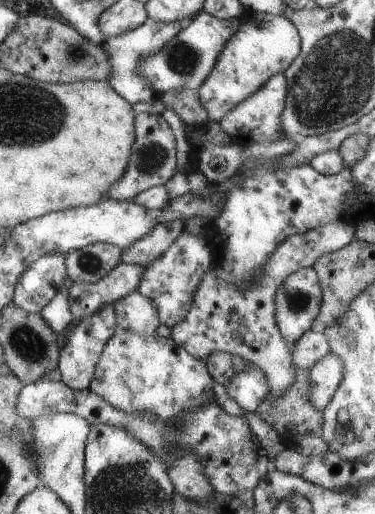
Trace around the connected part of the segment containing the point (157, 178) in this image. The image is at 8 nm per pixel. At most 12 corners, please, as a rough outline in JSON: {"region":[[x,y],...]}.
{"region":[[161,114],[135,116],[130,159],[107,197],[133,200],[177,172]]}

